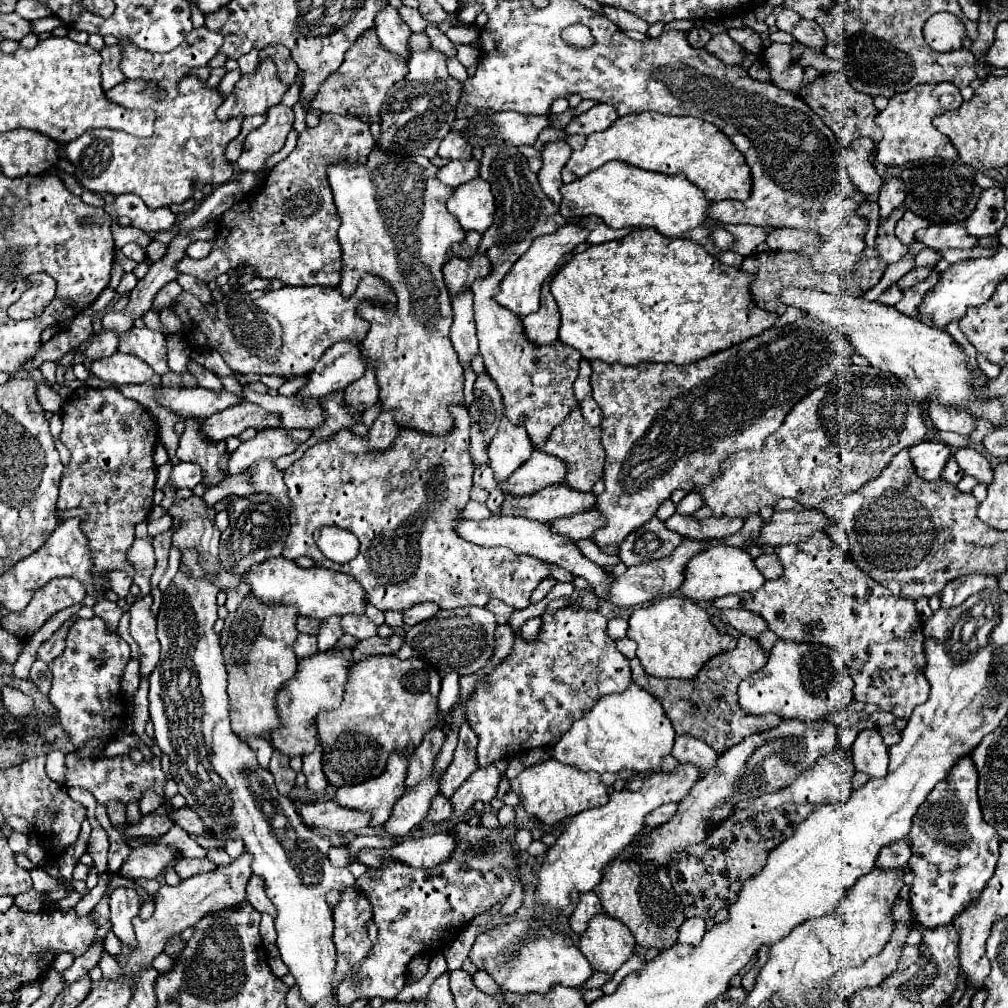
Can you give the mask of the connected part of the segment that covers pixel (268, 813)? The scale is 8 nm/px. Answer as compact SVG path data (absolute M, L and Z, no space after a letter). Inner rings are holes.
M179 567L177 575L173 577L173 583L163 593L163 603L161 603L159 615L157 615L157 639L161 641L161 661L155 667L155 671L151 673L151 677L149 677L149 683L151 683L151 687L149 687L149 713L151 713L151 721L155 725L155 743L159 745L159 749L165 755L169 755L169 761L171 761L169 773L171 773L171 777L179 785L179 793L185 797L187 807L189 809L195 809L195 813L199 813L199 819L203 819L203 825L207 825L207 831L213 837L219 837L219 839L243 839L245 851L253 855L251 869L253 869L255 875L259 875L259 877L265 879L265 883L267 883L267 897L271 897L273 905L277 907L275 929L277 929L277 935L279 935L277 937L277 947L279 947L281 959L289 967L289 973L297 979L297 987L301 991L301 997L307 1003L315 1005L321 997L333 995L333 989L331 989L331 977L333 977L333 969L335 969L335 945L333 945L333 939L331 939L333 937L333 913L331 913L331 907L325 901L325 893L329 889L339 889L339 887L353 885L355 883L355 877L349 873L349 869L337 869L337 867L333 867L329 863L327 851L331 847L331 841L327 841L327 837L319 837L317 833L313 833L311 829L307 829L303 825L303 821L299 819L299 813L297 813L293 801L277 791L275 781L273 781L273 775L257 763L255 751L231 731L231 725L229 725L229 697L227 697L227 691L225 691L227 689L227 671L225 671L225 663L223 663L219 635L213 631L213 623L217 621L217 593L219 593L219 587L213 581L195 579L183 567Z

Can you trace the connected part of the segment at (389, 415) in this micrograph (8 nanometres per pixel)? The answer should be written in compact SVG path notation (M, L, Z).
M383 411L365 435L367 437L367 447L371 451L379 451L379 453L387 451L393 445L397 433L399 433L399 427L393 421L393 411Z

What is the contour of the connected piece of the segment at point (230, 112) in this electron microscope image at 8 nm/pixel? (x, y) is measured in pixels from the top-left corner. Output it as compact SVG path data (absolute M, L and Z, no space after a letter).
M273 59L259 61L259 69L251 77L241 77L233 93L225 97L223 105L217 109L217 117L227 121L237 115L259 115L265 113L271 105L281 103L283 93L289 85L283 85L277 77L277 67Z

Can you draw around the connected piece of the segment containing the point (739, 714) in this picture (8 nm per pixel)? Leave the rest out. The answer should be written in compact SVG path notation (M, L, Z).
M741 635L737 639L737 647L733 651L713 657L703 667L703 671L699 673L697 679L651 677L645 673L645 669L639 665L637 659L631 659L631 671L633 671L633 681L641 689L645 689L647 693L657 697L665 715L671 719L671 725L677 735L689 733L689 735L705 741L717 753L723 753L729 747L743 741L745 737L749 737L753 733L761 733L763 729L777 727L777 723L779 723L779 717L775 717L773 713L767 713L767 715L743 713L743 709L739 707L739 701L737 701L739 683L745 677L749 677L751 673L763 669L765 663L767 663L767 653L763 653L759 643L747 635Z

